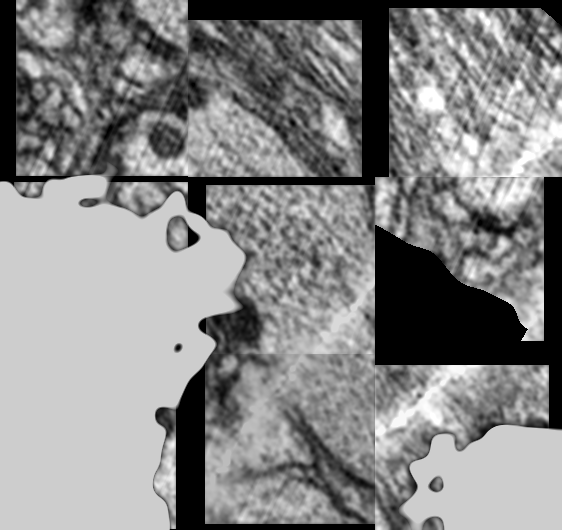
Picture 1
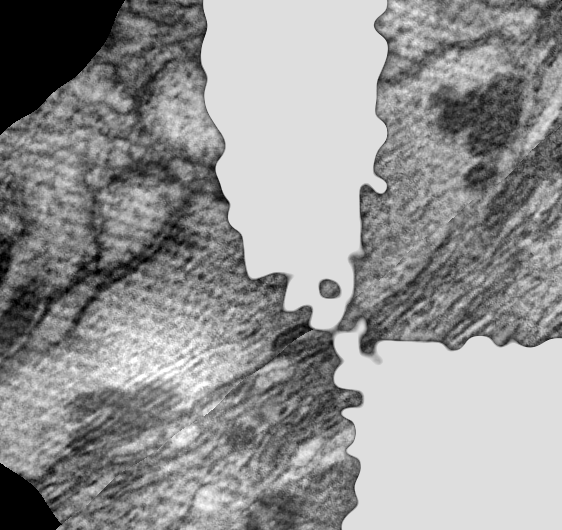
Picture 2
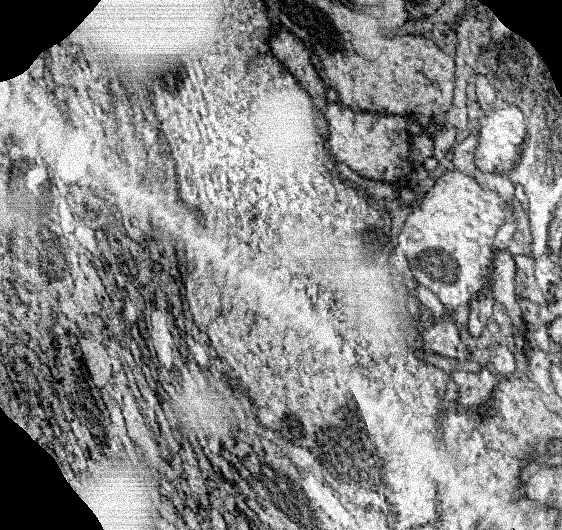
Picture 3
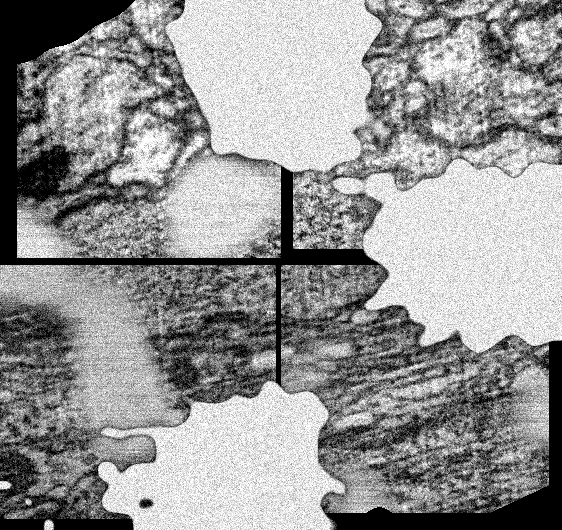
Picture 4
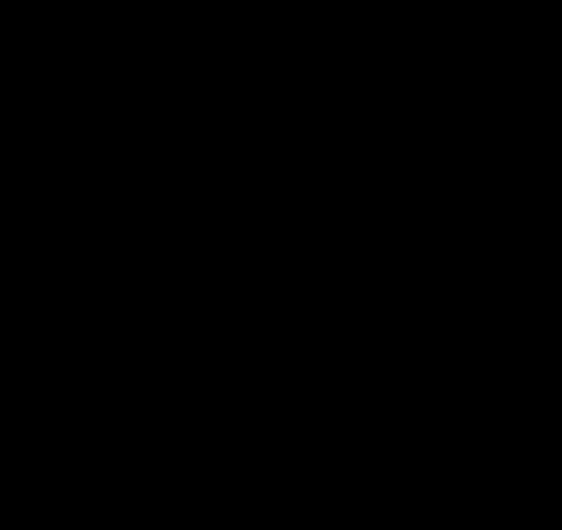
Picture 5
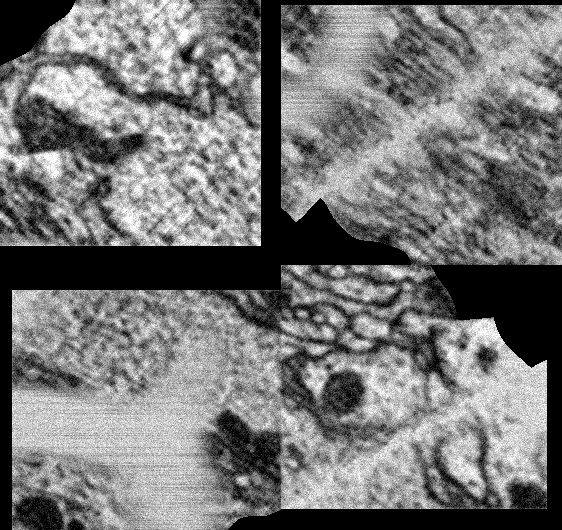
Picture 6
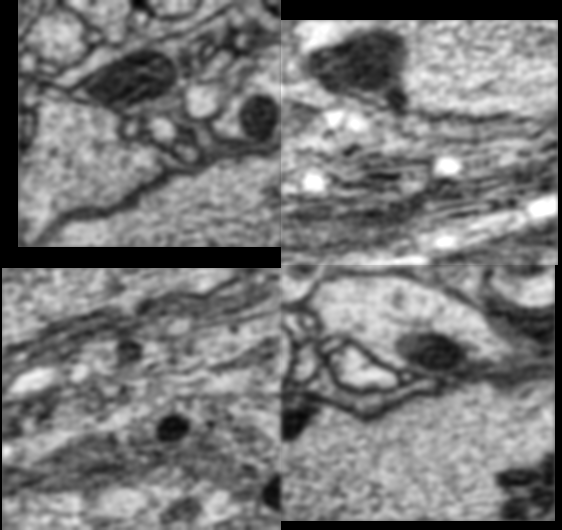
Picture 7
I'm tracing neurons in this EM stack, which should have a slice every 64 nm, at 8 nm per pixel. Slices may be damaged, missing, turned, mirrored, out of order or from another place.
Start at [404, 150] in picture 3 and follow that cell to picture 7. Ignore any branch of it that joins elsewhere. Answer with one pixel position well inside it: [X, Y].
[355, 369]

